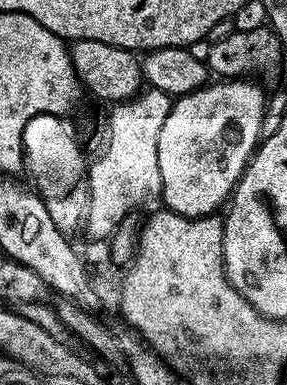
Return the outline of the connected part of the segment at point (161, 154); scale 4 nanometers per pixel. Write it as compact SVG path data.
M220 78L215 82L209 82L201 87L194 88L183 96L177 96L172 101L170 114L166 114L166 122L162 122L162 130L158 133L158 174L160 175L160 196L163 204L169 211L175 211L184 215L211 215L216 208L221 208L229 203L230 197L236 191L236 184L240 180L240 175L246 170L253 152L256 151L262 137L264 108L268 104L269 97L263 92L252 78Z

